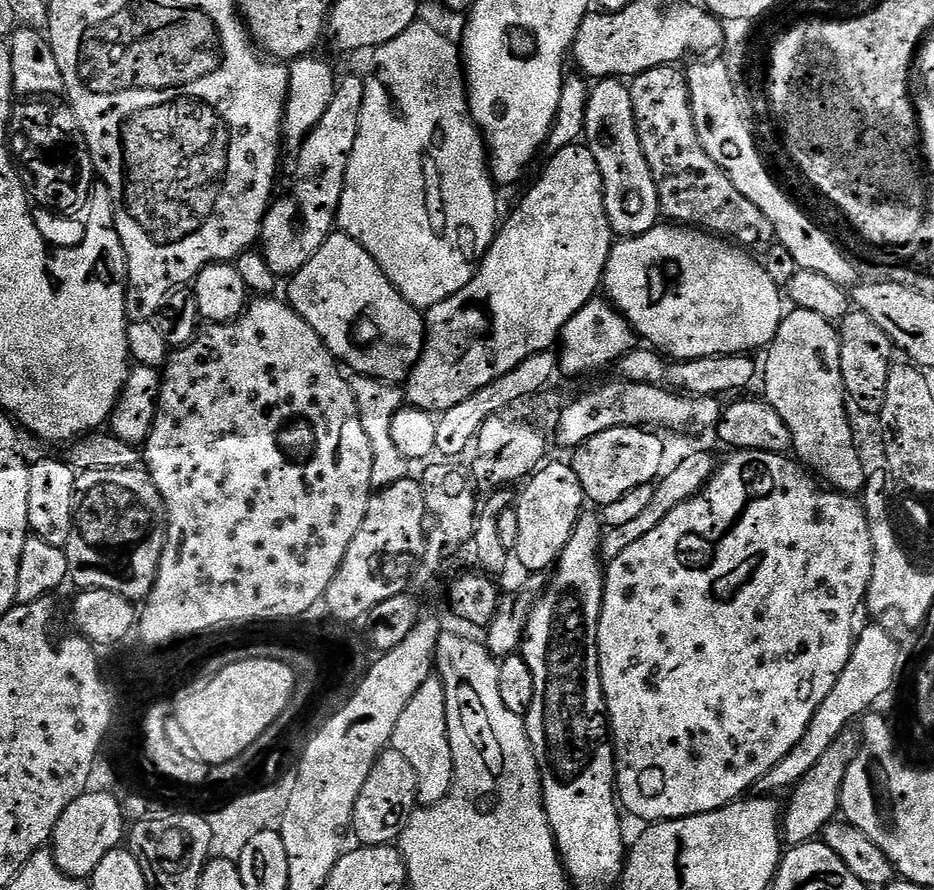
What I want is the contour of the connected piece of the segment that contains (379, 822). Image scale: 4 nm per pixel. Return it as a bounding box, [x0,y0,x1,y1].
[351,750,418,845]

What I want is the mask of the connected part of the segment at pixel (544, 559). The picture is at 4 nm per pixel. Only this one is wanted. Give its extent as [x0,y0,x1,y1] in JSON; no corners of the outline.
[514,460,586,574]

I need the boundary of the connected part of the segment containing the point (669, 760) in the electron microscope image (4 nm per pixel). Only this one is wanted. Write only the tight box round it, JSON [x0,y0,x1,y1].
[596,451,874,822]

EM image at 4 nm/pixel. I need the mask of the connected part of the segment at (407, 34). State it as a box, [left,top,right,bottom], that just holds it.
[336,22,498,310]

